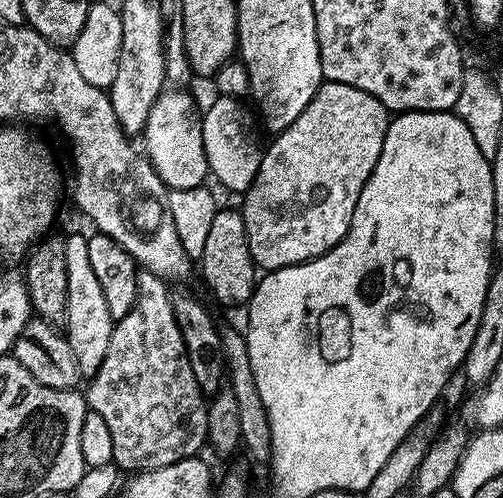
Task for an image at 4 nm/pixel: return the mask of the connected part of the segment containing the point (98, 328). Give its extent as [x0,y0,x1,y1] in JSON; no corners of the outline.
[63,234,114,376]

